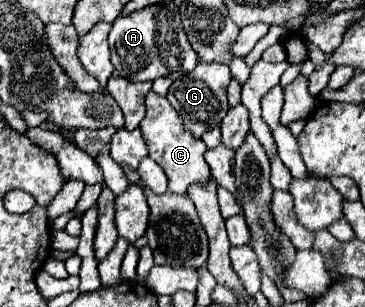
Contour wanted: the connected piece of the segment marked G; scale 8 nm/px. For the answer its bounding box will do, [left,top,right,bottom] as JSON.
[167,62,231,138]

